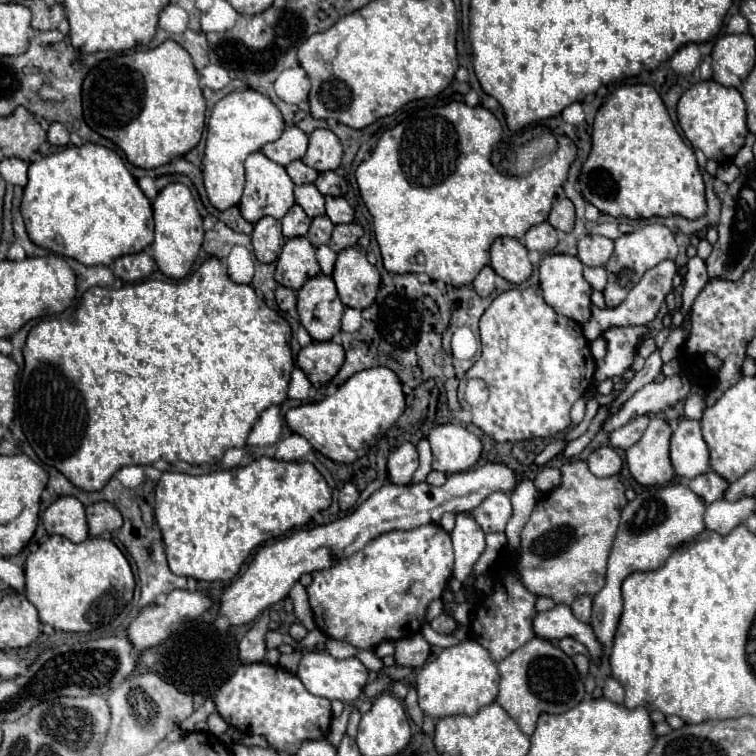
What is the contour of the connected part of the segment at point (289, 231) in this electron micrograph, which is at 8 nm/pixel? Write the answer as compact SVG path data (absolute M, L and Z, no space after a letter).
M294 204L290 210L288 210L288 214L282 218L282 234L286 236L286 238L298 238L298 236L304 236L306 232L308 232L308 228L310 228L310 218L306 216L306 212L298 206L298 204Z

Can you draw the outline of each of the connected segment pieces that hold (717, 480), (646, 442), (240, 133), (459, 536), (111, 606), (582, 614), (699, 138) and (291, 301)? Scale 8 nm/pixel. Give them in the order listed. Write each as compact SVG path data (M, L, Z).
M708 470L708 472L700 474L698 478L692 478L688 482L688 486L690 486L690 490L694 490L694 494L698 494L702 498L704 504L710 504L710 502L720 500L724 496L728 482L722 476L718 476L716 472Z
M652 418L644 436L626 450L626 464L632 478L642 486L664 486L672 480L674 468L668 456L672 430L662 418Z
M242 90L224 96L214 108L208 122L208 134L204 150L204 186L208 200L216 210L226 210L236 206L244 191L244 160L248 154L258 152L264 144L280 138L284 130L284 120L280 110L258 90Z
M466 514L456 516L456 526L452 530L452 544L454 544L454 578L456 580L466 580L472 566L480 558L480 554L486 548L484 542L484 532L482 528Z
M50 536L36 552L28 556L24 564L25 595L36 606L40 622L48 622L56 630L64 632L88 632L94 628L100 628L108 622L112 622L124 606L132 600L134 594L134 574L126 560L126 556L120 552L120 548L112 540L104 540L101 537L88 537L88 540L80 544L72 544L70 540L62 536Z
M580 596L572 602L572 614L580 622L590 622L590 612L592 612L592 596Z
M702 80L682 94L678 102L678 125L684 130L690 144L702 150L708 160L728 164L748 134L746 106L736 88L726 88L714 80Z
M278 286L276 288L276 304L282 312L288 312L296 306L296 294L290 290L290 288L284 288L284 286Z

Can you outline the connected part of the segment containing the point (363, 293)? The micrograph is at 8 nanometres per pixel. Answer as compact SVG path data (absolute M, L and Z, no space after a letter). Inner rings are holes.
M346 248L338 254L332 274L340 300L348 308L368 308L378 292L380 272L356 248Z

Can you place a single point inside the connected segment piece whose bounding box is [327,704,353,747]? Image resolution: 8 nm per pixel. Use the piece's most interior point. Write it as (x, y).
(338, 727)

